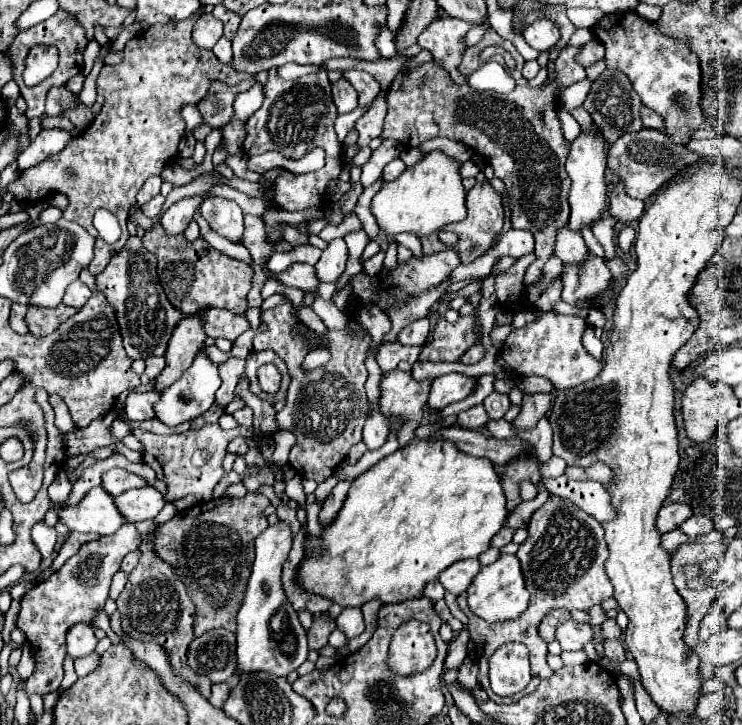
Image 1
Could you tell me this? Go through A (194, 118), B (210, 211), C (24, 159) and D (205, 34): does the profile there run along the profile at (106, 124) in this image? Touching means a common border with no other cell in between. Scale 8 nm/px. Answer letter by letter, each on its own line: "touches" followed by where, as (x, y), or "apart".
A: touches (182, 117)
B: apart
C: touches (48, 156)
D: touches (194, 41)

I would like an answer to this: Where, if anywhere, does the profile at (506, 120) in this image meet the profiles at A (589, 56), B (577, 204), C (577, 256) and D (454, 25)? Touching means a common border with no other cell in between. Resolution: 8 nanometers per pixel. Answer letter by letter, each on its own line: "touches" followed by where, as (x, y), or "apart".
A: touches (577, 62)
B: touches (570, 185)
C: touches (556, 237)
D: touches (441, 68)

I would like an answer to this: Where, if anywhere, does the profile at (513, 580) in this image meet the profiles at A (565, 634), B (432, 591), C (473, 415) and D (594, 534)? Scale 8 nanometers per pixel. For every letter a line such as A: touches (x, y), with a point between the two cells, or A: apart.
A: apart
B: apart
C: apart
D: touches (506, 619)

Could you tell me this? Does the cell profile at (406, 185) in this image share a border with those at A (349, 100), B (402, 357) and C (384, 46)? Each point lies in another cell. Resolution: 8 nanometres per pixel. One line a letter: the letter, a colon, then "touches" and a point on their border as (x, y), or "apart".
A: apart
B: apart
C: apart

